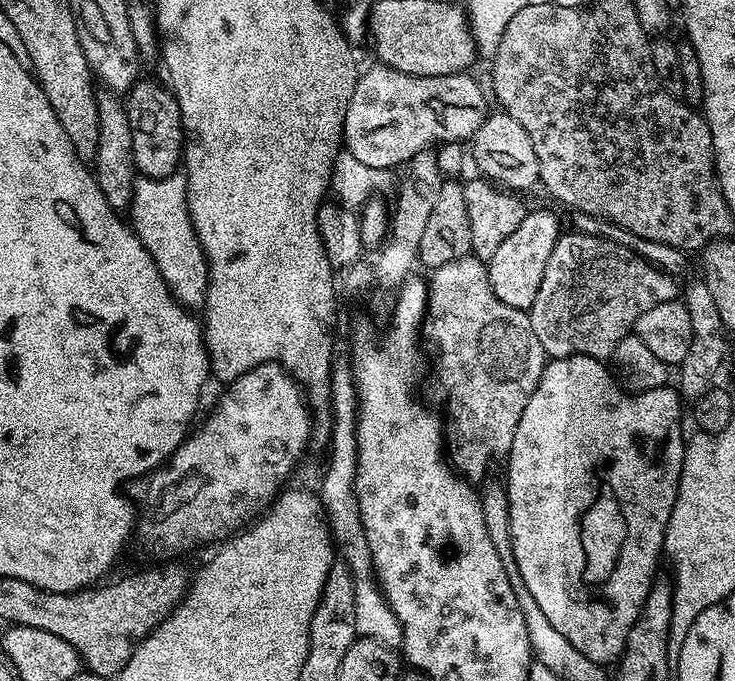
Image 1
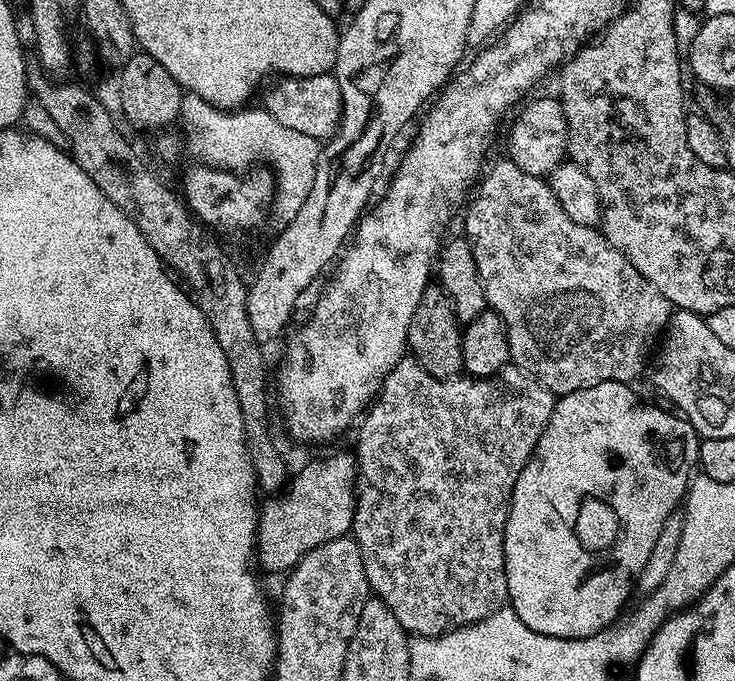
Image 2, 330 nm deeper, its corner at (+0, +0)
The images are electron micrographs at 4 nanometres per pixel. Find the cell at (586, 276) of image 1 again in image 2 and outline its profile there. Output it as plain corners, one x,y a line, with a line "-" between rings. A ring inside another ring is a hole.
503,159
498,161
492,169
489,167
486,175
479,181
480,197
476,201
473,199
467,205
468,217
464,220
464,231
462,232
472,251
474,262
477,264
477,274
480,277
481,286
484,288
487,307
491,311
497,312
506,326
508,349
512,355
511,363
515,367
523,368
539,384
545,384
556,398
570,394
574,390
582,390
586,386
594,386
598,382
618,382
631,385
632,380
638,379
643,372
645,375
646,365
650,360
648,347
652,343
654,343
653,345
657,343
658,337
670,323
668,299
654,285
646,282
646,278
642,278
642,274
638,274
638,270
634,270
634,266
630,266
630,262
624,255
618,250
614,250
614,246
610,246
610,242
604,237
603,232
590,226
578,226
578,222
570,222
570,218
566,218
566,210
562,210
562,206
558,206
558,198
554,198
554,190
550,190
545,177
526,174
526,170
518,170
518,166
512,159

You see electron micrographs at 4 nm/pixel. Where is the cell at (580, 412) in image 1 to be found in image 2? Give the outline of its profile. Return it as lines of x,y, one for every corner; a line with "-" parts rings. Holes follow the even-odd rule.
598,382
594,386
586,386
582,390
574,390
570,394
559,397
552,405
552,413
546,422
546,426
542,430
542,434
538,438
536,449
532,451
532,457
526,462
522,474
518,474
518,482
514,486
512,505
508,511
508,521
506,522
506,530
504,531
504,565
506,566
506,582
508,583
508,604
518,614
518,618
522,618
522,622
526,622
526,626
530,626
530,630
534,630
538,634
546,634
554,638
566,638
567,640
581,640
587,636
593,636
599,632
603,632
606,628
613,627
613,625
617,623
618,617
621,615
619,612
623,608
624,603
627,602
628,595
634,592
634,585
639,578
639,572
646,564
646,560
650,555
650,550
653,549
654,542
657,541
658,534
661,533
662,526
666,523
666,518
670,518
672,512
677,511
678,505
685,499
686,489
700,459
701,437
696,435
694,426
689,420
685,420
683,415
677,414
675,411
672,411
673,413
667,412
664,408
655,408
652,404
643,404
643,402
631,392
632,390
633,389
627,384
619,384
618,382

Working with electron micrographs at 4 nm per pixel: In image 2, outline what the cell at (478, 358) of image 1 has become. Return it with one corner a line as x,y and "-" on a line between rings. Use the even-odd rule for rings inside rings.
405,358
400,360
394,366
394,370
390,370
390,374
384,379
384,385
380,387
379,393
374,403
367,409
366,415
363,417
364,425
360,428
360,441
354,447
354,455
356,457
356,509
354,510
354,522
352,523
351,535
356,541
356,545
360,548
362,554
362,566
366,570
366,578
368,579
369,589
374,593
375,599
386,602
386,606
390,606
390,610
394,610
394,618
398,618
398,622
403,626
404,631
412,636
441,636
443,632
452,632
456,628
461,628
467,624
473,624
479,620
485,620
488,616
492,616
508,604
508,583
506,582
506,566
504,565
504,531
506,530
506,522
508,521
508,511
512,505
512,495
514,494
514,486
518,482
518,474
522,474
522,470
526,466
526,462
532,457
532,451
536,449
538,438
542,434
542,430
546,426
546,422
552,413
552,405
554,397
552,391
545,384
539,382
528,375
523,368
509,366
502,369
495,378
477,378
467,374
453,376
447,380
440,380
434,374
430,374
422,365
414,358

